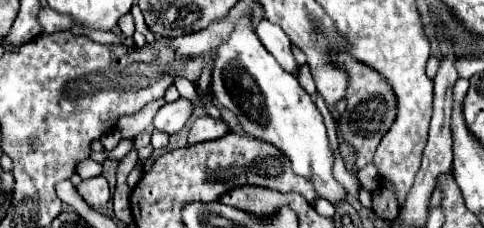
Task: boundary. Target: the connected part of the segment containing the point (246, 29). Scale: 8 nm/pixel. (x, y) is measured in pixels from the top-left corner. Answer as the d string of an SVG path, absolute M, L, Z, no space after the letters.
M240 17L236 31L218 47L218 57L212 71L212 95L236 113L242 129L276 149L280 149L292 163L296 175L314 183L316 195L332 205L346 199L346 189L332 175L334 151L330 149L324 119L312 97L300 87L292 73L286 73L278 61L264 49L258 35L252 31L248 17Z

